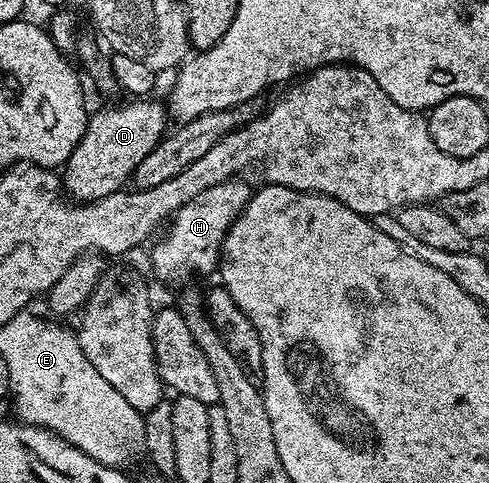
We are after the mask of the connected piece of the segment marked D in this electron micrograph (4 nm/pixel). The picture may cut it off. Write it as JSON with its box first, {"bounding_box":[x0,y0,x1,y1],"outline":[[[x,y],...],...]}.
{"bounding_box":[64,101,168,203],"outline":[[[126,101],[123,107],[106,107],[89,116],[86,132],[75,145],[64,164],[64,191],[78,203],[95,203],[123,190],[133,176],[136,165],[144,161],[152,149],[167,134],[168,111],[165,106],[150,101]]]}

